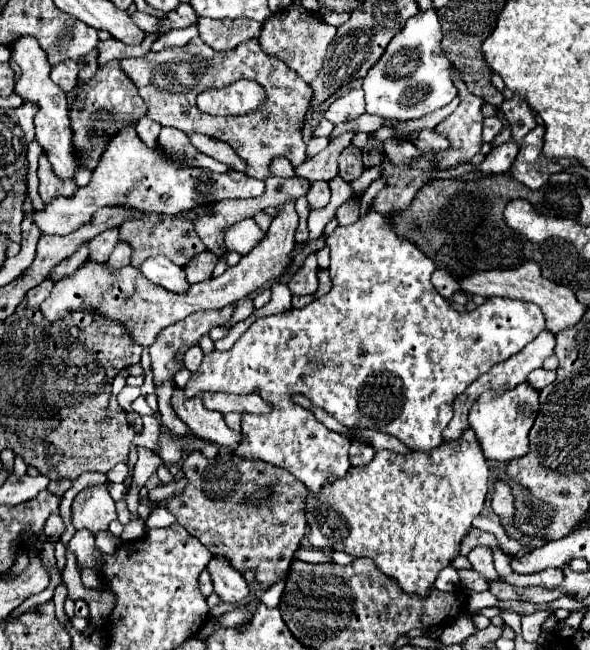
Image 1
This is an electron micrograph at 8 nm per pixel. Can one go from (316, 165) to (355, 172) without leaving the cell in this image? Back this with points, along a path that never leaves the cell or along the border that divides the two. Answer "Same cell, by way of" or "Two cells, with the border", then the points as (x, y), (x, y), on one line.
Two cells, with the border (339, 175), (337, 158), (339, 157), (339, 154), (341, 154), (341, 152), (345, 151), (345, 148), (348, 148), (350, 145), (352, 145)

